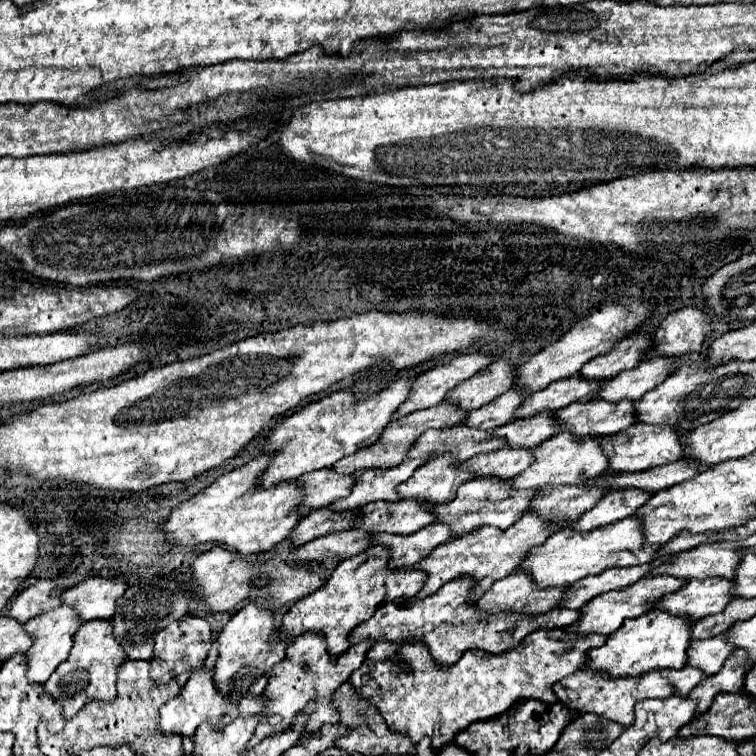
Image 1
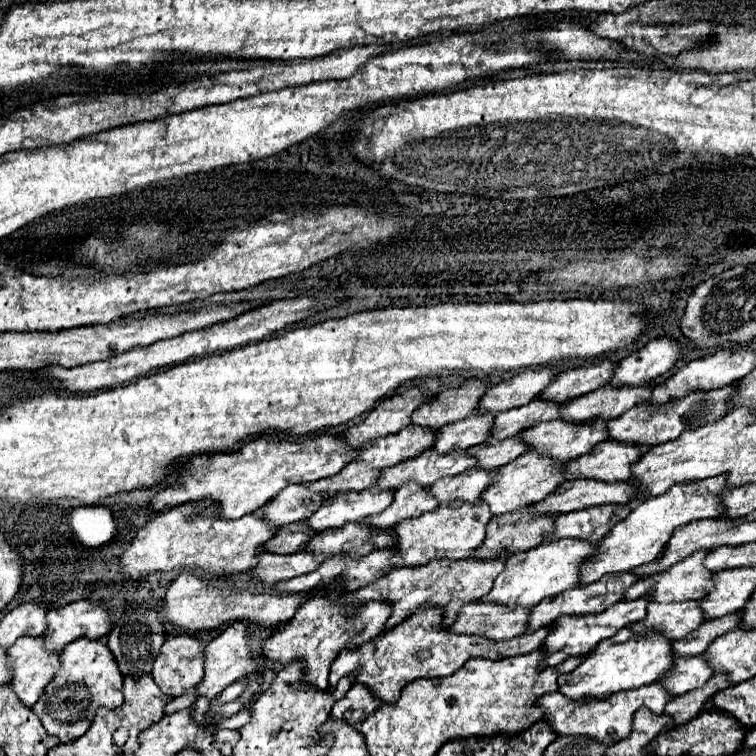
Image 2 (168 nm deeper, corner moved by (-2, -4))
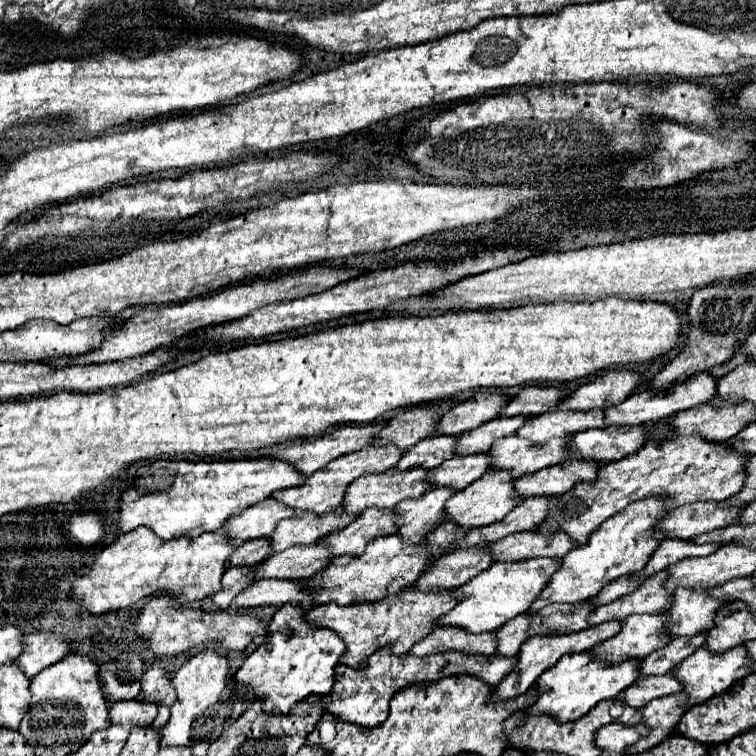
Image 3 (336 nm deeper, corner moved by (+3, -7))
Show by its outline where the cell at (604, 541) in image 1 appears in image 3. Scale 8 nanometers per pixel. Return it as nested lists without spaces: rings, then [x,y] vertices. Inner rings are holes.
[[[533,557],[513,563],[493,563],[489,569],[481,571],[475,579],[455,589],[455,595],[459,597],[459,603],[437,623],[441,625],[455,625],[463,627],[471,633],[483,633],[483,631],[497,631],[503,627],[509,619],[517,617],[519,613],[529,611],[531,603],[539,597],[539,593],[547,587],[553,573],[561,567],[559,557]]]

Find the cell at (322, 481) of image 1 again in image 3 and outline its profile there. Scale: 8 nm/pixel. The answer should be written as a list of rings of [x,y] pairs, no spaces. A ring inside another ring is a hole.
[[[267,497],[243,511],[241,515],[237,515],[235,519],[229,519],[229,523],[225,523],[223,527],[223,533],[239,543],[257,537],[269,537],[281,519],[293,517],[295,513],[299,513],[299,509],[287,507],[285,503]]]

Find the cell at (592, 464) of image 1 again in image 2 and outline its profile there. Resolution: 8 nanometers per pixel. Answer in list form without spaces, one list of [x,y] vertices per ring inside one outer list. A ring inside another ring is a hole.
[[[528,452],[518,456],[518,460],[512,460],[510,464],[498,468],[498,480],[494,480],[494,484],[490,484],[486,492],[482,492],[480,500],[490,506],[490,512],[494,516],[502,516],[544,500],[560,484],[562,484],[562,462],[544,458],[538,452]]]

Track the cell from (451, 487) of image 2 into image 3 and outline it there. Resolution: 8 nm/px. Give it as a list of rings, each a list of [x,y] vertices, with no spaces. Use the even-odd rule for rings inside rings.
[[[433,487],[423,493],[419,499],[405,499],[395,507],[395,523],[399,525],[399,535],[409,539],[409,543],[417,543],[429,527],[447,519],[445,503],[457,491],[453,487]]]

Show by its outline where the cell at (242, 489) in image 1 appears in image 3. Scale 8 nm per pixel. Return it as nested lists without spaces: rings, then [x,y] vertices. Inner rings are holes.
[[[141,525],[129,533],[123,533],[115,543],[107,545],[99,553],[91,571],[75,581],[71,597],[79,599],[83,603],[83,609],[87,609],[93,615],[125,609],[131,603],[139,601],[141,597],[157,595],[163,591],[177,595],[181,599],[181,603],[199,601],[199,599],[211,597],[213,593],[217,593],[221,589],[221,577],[227,571],[227,559],[235,549],[237,549],[237,545],[233,541],[229,541],[227,535],[223,535],[223,533],[203,533],[199,537],[179,537],[179,539],[163,541],[161,537],[153,535],[153,531],[149,527]]]

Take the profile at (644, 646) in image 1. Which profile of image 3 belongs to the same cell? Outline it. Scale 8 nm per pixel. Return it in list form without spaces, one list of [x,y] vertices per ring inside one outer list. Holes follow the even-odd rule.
[[[589,651],[565,655],[563,659],[557,661],[557,665],[549,667],[549,671],[545,671],[539,677],[537,683],[539,699],[533,707],[527,709],[527,713],[535,713],[535,715],[545,713],[545,715],[553,715],[559,721],[575,721],[585,713],[589,713],[599,701],[613,699],[621,691],[631,687],[639,679],[639,675],[641,675],[639,659],[627,659],[619,665],[609,665],[595,659]]]

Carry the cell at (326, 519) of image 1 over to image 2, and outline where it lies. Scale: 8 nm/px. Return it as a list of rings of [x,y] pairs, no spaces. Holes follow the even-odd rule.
[[[294,522],[288,526],[278,528],[278,532],[270,538],[270,542],[260,546],[260,552],[272,554],[294,554],[312,538],[312,530],[306,528],[302,522]]]

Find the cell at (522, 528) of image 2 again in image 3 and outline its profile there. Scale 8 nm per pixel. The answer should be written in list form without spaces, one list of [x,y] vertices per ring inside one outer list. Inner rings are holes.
[[[489,545],[465,547],[457,551],[449,551],[443,559],[437,559],[437,567],[423,575],[415,585],[421,591],[437,591],[437,589],[455,589],[479,575],[481,571],[493,565],[493,555],[489,553]]]

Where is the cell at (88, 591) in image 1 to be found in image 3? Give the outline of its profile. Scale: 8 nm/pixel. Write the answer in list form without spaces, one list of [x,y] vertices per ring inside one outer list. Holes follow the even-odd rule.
[[[35,631],[23,637],[25,649],[19,655],[19,667],[27,677],[35,677],[45,667],[61,661],[73,645],[63,637],[49,631]]]

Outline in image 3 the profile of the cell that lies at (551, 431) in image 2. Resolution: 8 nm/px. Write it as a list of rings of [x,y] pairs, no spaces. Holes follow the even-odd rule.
[[[509,435],[499,439],[489,449],[489,455],[493,455],[493,469],[507,469],[515,477],[521,477],[569,459],[567,441],[569,437],[559,437],[549,443],[535,445],[519,435]]]

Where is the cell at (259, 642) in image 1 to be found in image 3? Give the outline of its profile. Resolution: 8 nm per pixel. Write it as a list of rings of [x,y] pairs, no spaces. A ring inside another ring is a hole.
[[[205,649],[193,655],[171,679],[177,691],[177,701],[171,705],[171,717],[167,725],[161,729],[161,745],[195,745],[197,739],[193,735],[193,723],[205,713],[209,705],[231,699],[237,691],[237,683],[229,679],[229,661],[225,655]]]

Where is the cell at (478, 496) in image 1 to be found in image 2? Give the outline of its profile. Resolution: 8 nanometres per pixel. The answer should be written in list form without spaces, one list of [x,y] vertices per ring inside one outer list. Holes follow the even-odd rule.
[[[484,502],[476,504],[462,504],[460,508],[448,508],[440,504],[434,512],[426,512],[420,518],[412,520],[400,520],[394,524],[392,532],[396,536],[396,544],[392,546],[396,552],[390,558],[390,564],[394,568],[398,566],[424,566],[432,560],[462,560],[468,558],[486,538],[486,526],[490,520],[490,510]]]

